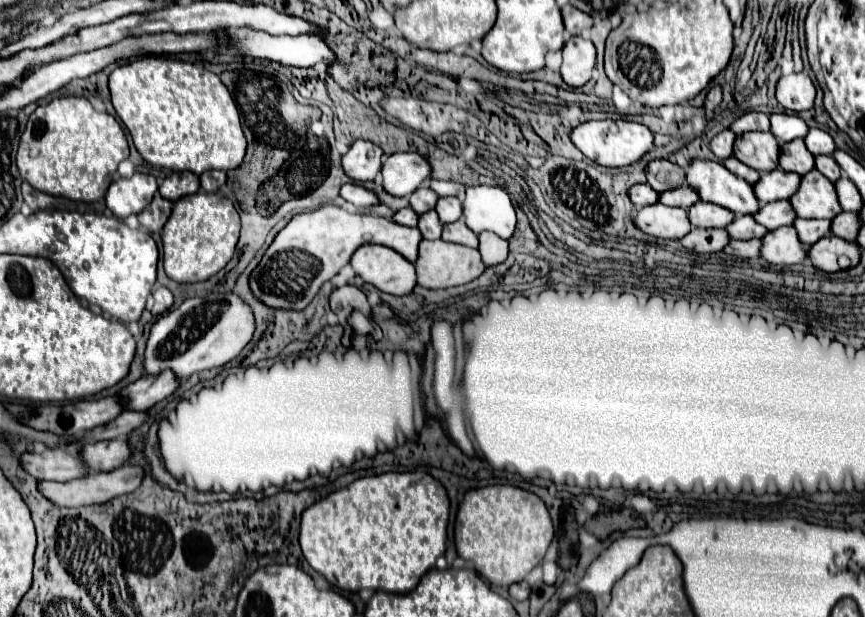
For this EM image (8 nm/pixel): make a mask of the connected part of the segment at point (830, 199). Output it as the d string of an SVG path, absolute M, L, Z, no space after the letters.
M817 169L803 175L799 191L791 197L791 205L803 219L833 219L843 211L835 185Z

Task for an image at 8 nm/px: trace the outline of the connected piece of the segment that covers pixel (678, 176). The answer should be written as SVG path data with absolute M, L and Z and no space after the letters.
M655 159L647 167L647 183L659 193L683 187L687 185L685 169L679 167L677 163L671 163L669 159Z

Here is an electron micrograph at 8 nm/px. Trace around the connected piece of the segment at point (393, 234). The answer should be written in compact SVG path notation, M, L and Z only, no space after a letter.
M325 205L315 211L295 215L289 225L275 237L259 267L251 273L253 293L269 307L277 309L305 309L319 287L335 277L351 259L351 255L365 243L377 243L395 249L407 261L415 263L421 233L417 227L405 227L377 215L349 213L335 205Z

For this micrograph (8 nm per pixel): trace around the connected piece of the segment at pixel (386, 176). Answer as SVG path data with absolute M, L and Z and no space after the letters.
M395 153L387 157L381 173L385 191L397 197L405 197L431 177L431 165L419 153Z

